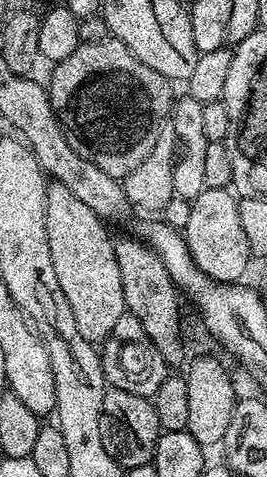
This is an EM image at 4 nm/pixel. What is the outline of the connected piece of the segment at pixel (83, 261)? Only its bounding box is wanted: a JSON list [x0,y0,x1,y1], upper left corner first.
[45,182,125,345]

